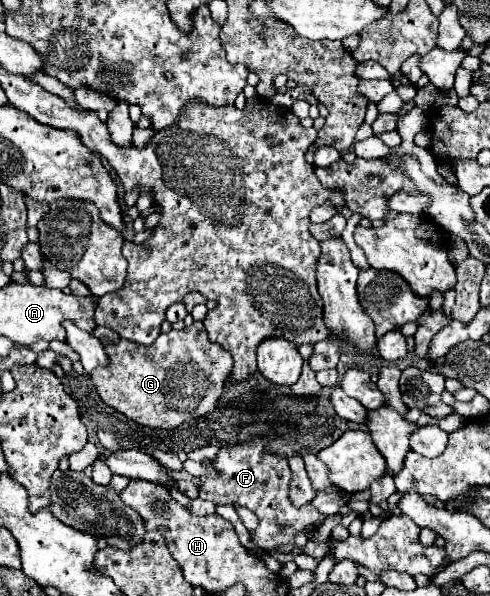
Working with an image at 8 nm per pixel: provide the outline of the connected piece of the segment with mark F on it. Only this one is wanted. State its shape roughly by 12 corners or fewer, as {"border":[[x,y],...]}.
{"border":[[262,435],[224,445],[200,499],[250,509],[262,551],[312,539],[322,513],[294,507],[288,461]]}

